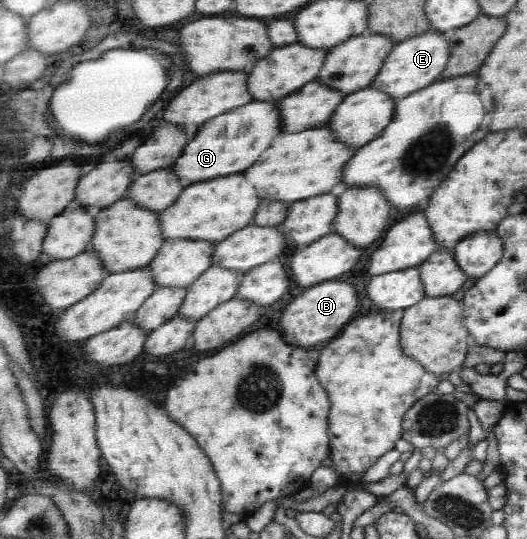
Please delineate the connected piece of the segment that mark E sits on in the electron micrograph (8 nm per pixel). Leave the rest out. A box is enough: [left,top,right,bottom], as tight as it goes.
[373,30,452,100]

